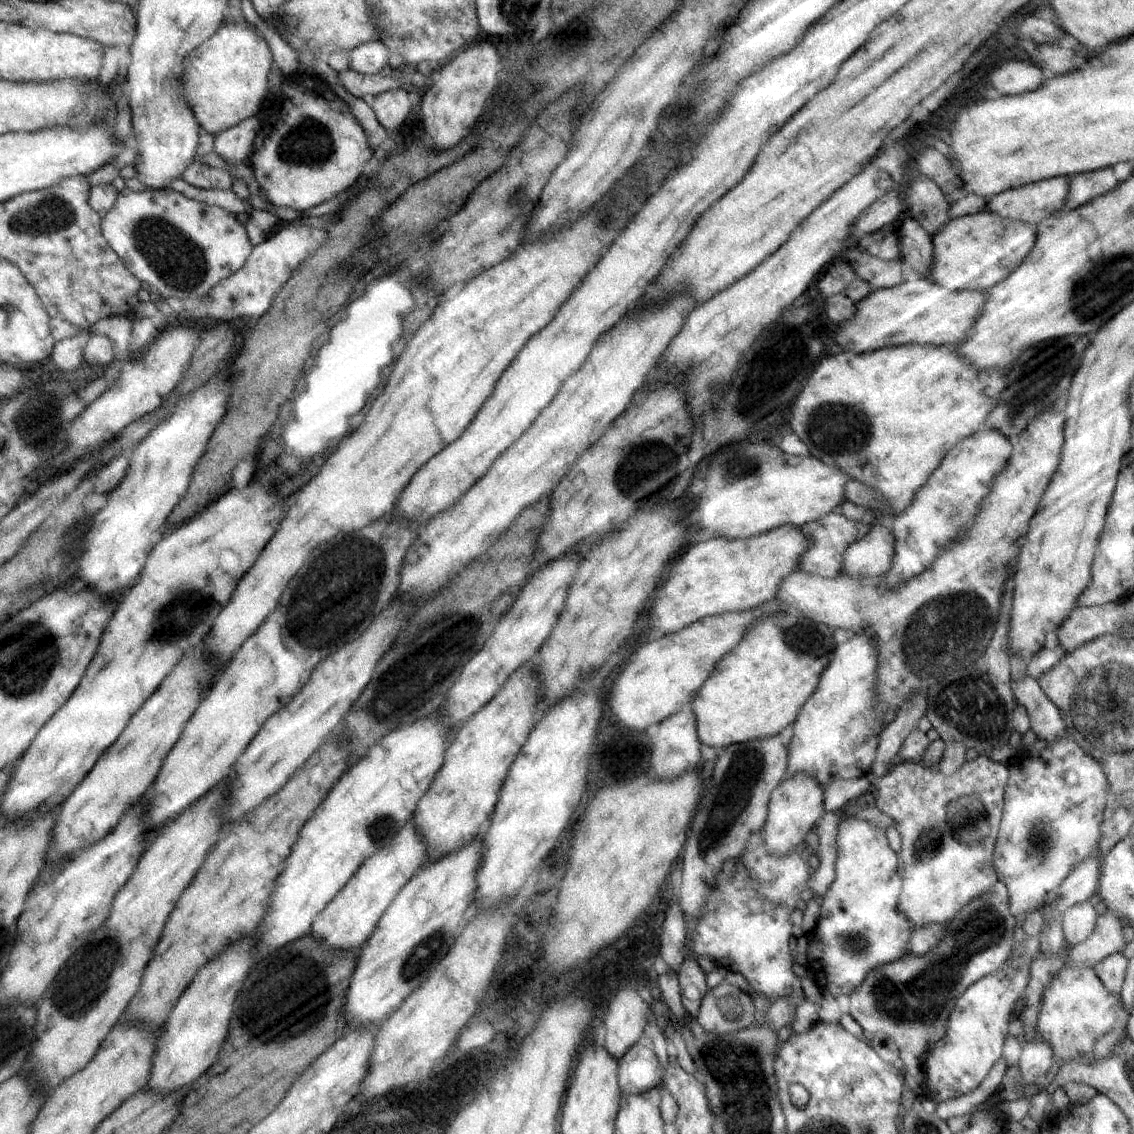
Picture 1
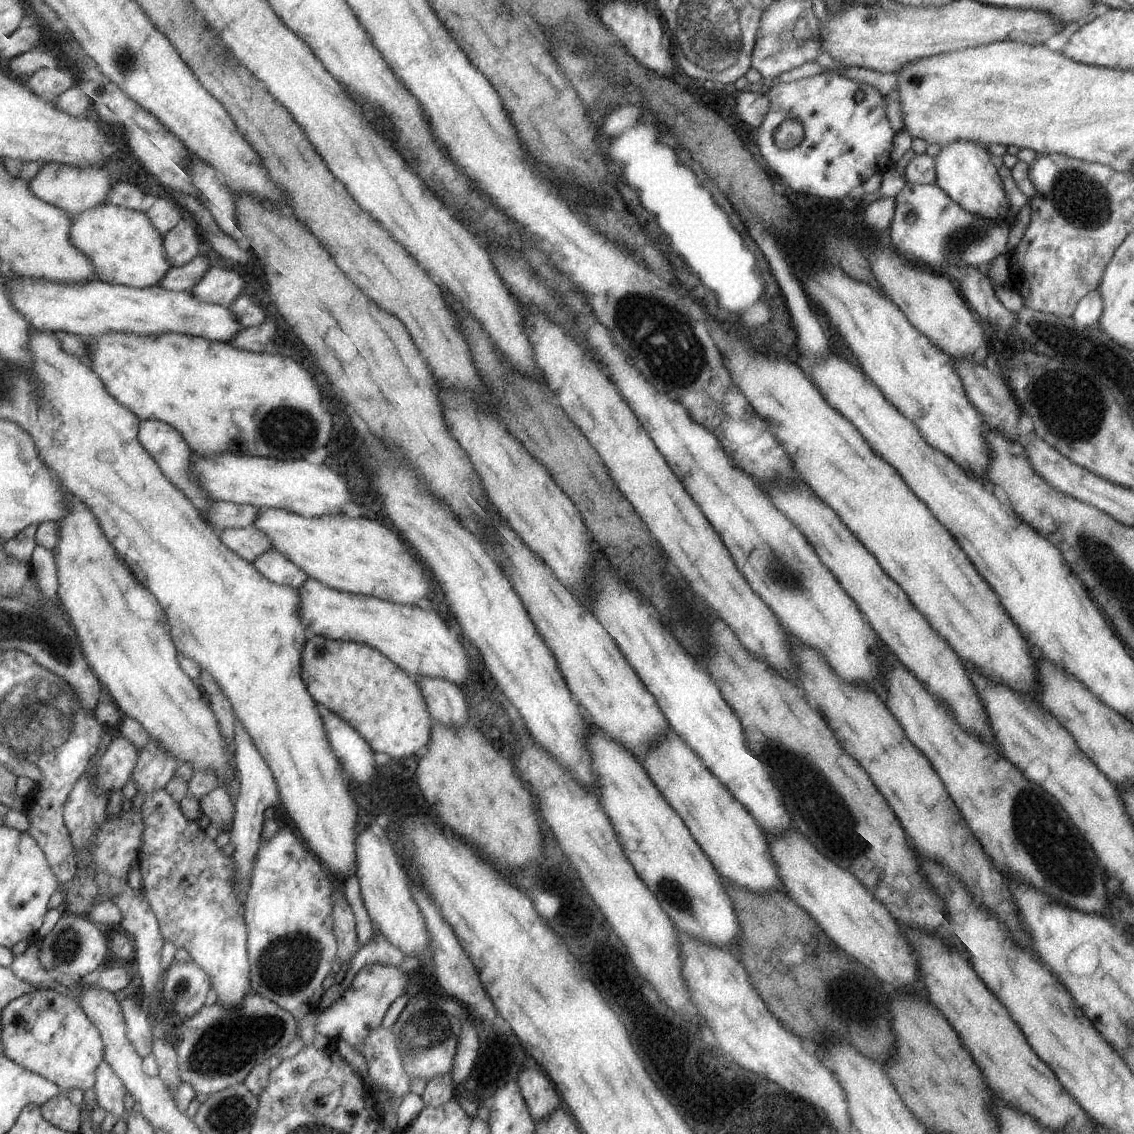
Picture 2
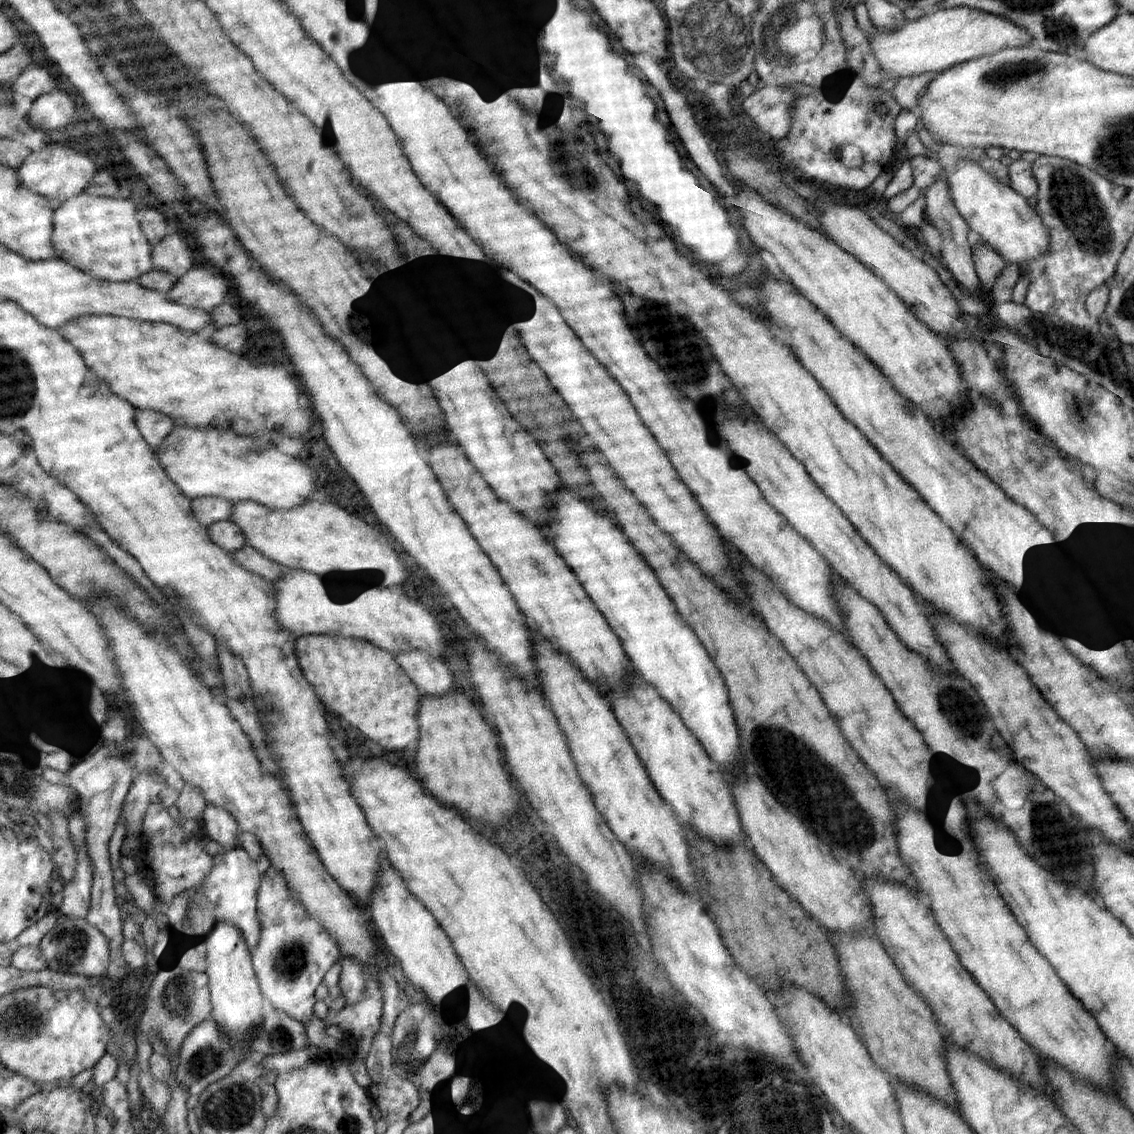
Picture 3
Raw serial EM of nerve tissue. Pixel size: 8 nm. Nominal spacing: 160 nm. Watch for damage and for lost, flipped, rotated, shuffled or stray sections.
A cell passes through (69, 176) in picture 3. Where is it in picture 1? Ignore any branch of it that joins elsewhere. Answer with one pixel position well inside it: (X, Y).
(1036, 201)

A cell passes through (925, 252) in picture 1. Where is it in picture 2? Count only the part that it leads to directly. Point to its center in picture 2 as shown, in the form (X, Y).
(182, 279)

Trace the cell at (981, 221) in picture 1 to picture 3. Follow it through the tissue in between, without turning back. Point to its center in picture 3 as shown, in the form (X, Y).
(103, 236)

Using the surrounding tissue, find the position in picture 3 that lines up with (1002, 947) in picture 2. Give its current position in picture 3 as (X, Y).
(1018, 959)

